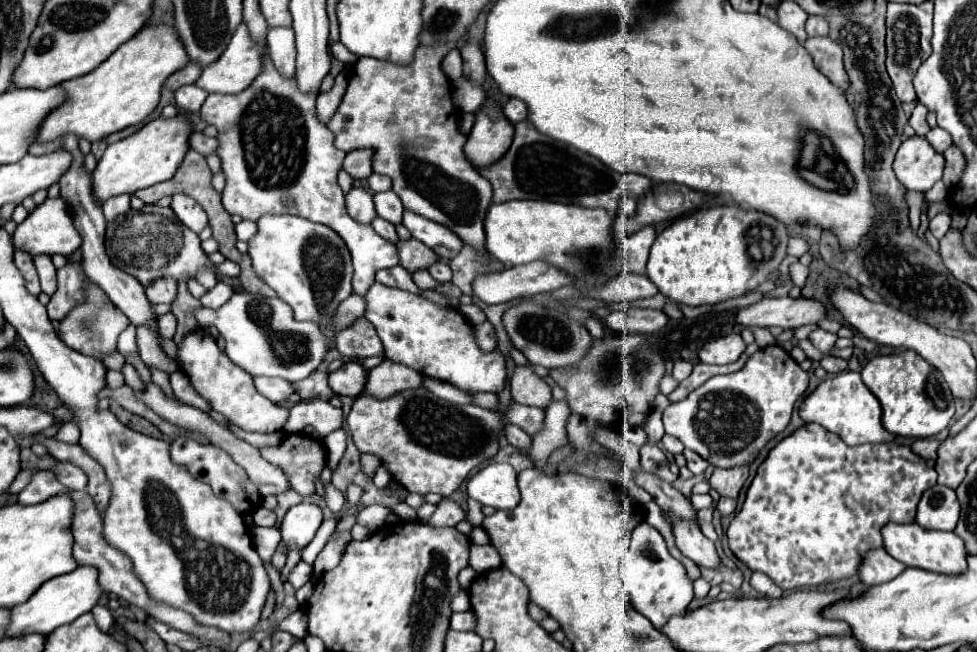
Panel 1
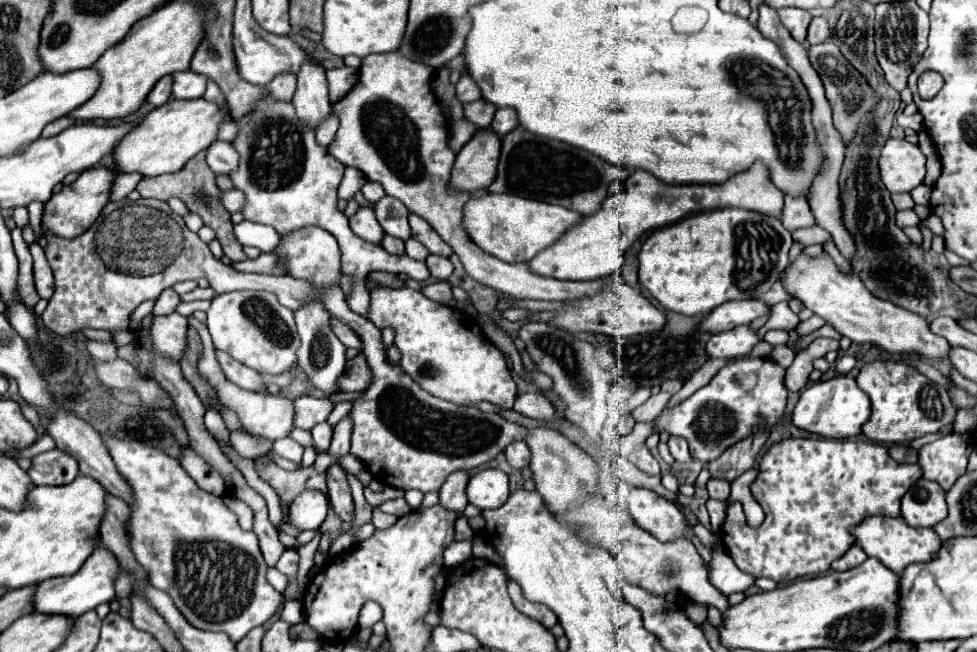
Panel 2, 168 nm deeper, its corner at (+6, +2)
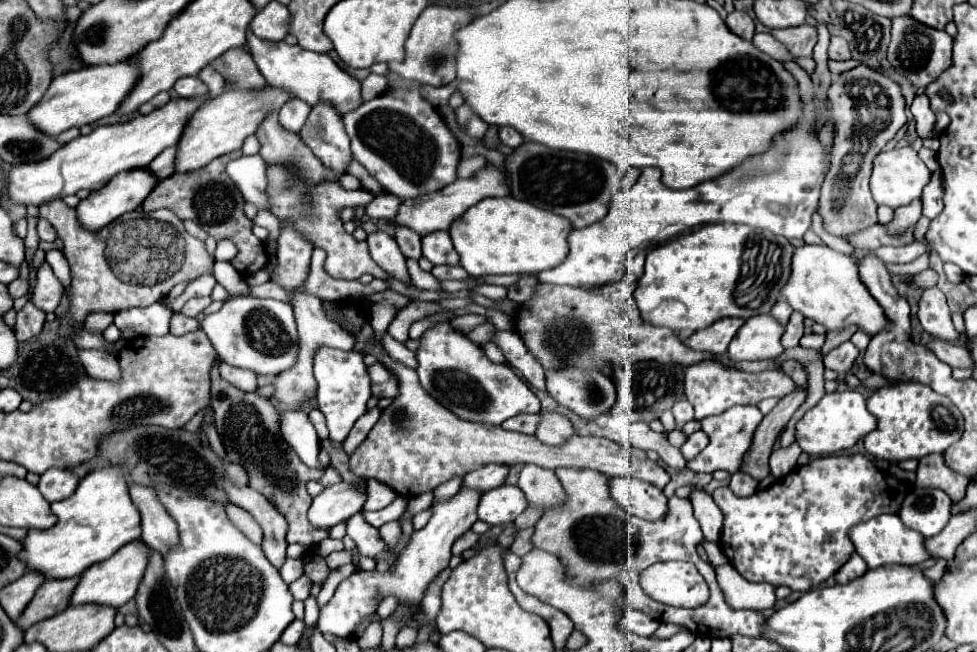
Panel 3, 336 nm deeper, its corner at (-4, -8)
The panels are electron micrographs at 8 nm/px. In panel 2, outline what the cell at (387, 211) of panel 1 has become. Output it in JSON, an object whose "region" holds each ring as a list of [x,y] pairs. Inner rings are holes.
{"region":[[[384,196],[380,202],[374,204],[374,212],[386,234],[396,236],[400,240],[408,240],[412,236],[408,226],[410,212],[408,208],[404,208],[404,204],[400,204],[400,200]]]}

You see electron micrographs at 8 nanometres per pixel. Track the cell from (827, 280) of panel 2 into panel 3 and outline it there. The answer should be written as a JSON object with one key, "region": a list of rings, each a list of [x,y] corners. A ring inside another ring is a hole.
{"region":[[[804,244],[794,250],[792,274],[786,288],[782,288],[788,304],[798,310],[802,316],[812,318],[814,322],[826,326],[826,330],[842,330],[848,326],[858,326],[870,336],[876,336],[888,326],[888,318],[878,300],[866,290],[858,278],[858,268],[854,260],[842,252],[836,252],[828,246]]]}

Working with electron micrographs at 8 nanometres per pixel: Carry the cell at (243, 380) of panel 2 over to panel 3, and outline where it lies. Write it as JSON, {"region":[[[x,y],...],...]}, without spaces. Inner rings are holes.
{"region":[[[220,362],[220,374],[222,378],[226,378],[232,386],[240,388],[242,392],[256,392],[258,382],[256,382],[256,374],[250,370],[242,370],[242,368],[234,368],[226,362]]]}

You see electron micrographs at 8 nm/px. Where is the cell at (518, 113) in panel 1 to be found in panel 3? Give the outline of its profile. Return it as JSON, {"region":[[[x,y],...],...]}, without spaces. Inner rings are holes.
{"region":[[[504,126],[504,128],[500,128],[500,142],[510,148],[518,148],[524,142],[524,138],[522,138],[522,134],[518,134],[518,130]]]}

